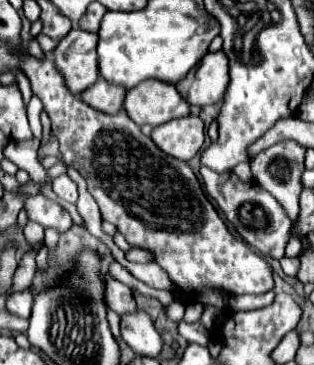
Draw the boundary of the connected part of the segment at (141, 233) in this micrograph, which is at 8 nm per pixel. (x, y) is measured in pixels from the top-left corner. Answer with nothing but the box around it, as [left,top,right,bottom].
[21,53,273,295]

